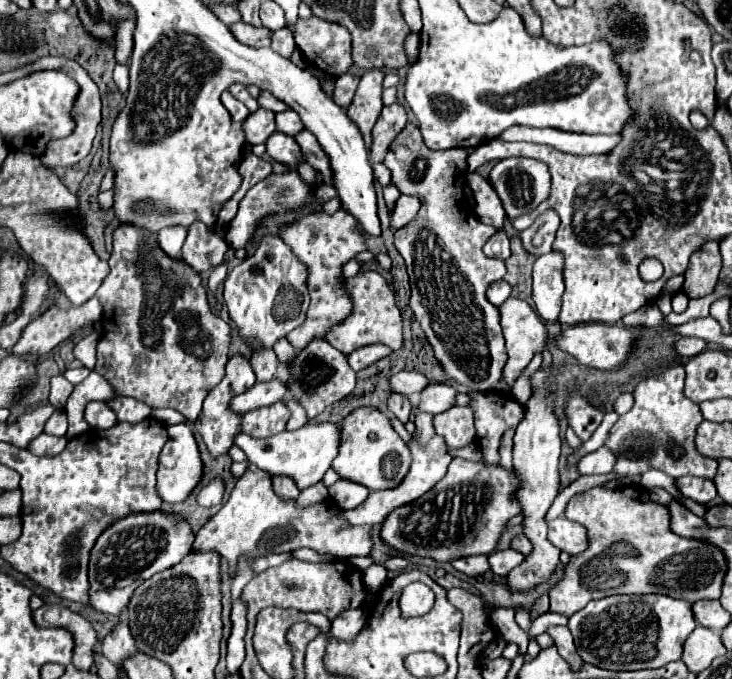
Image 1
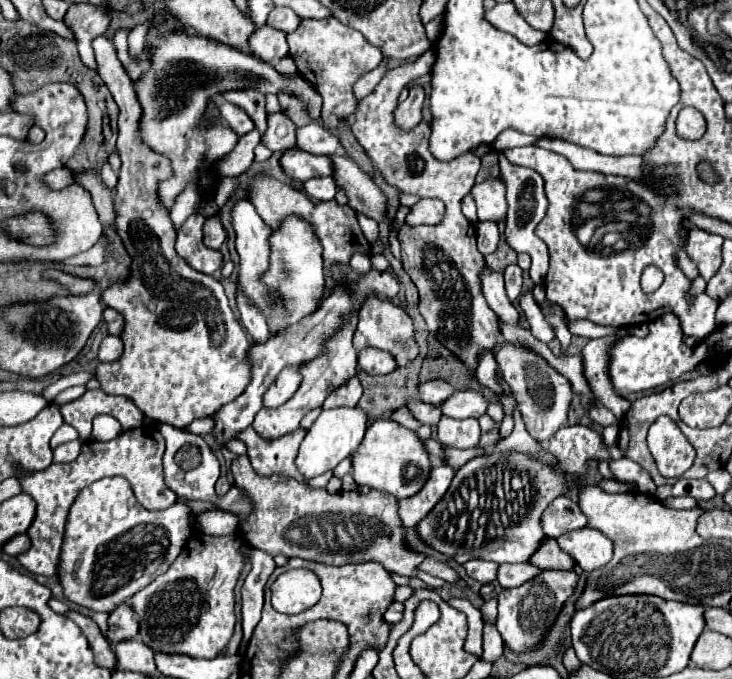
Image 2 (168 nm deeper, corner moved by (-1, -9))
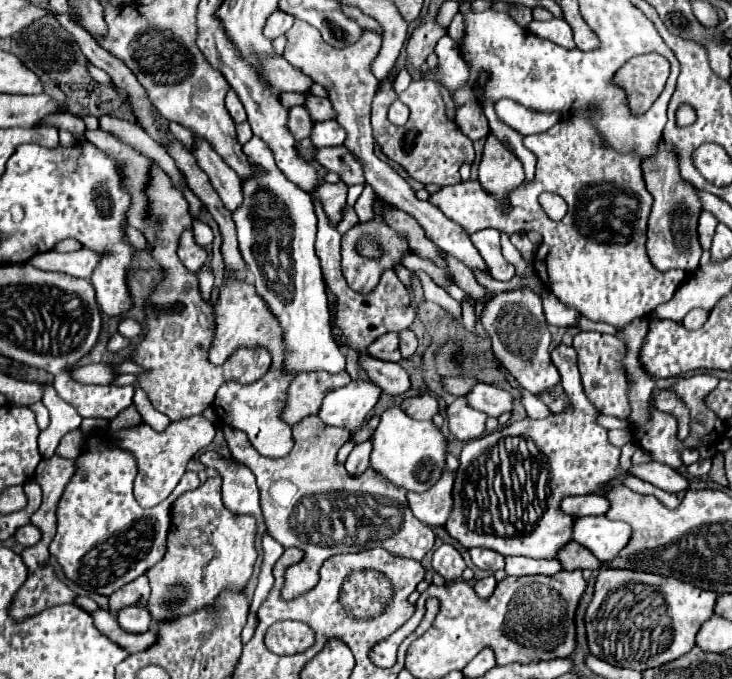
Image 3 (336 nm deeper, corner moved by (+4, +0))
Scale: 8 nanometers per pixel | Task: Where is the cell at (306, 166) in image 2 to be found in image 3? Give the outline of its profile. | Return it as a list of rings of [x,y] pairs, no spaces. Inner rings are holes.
[[[333,146],[333,148],[319,148],[315,154],[317,162],[321,166],[325,166],[329,172],[335,172],[341,176],[341,180],[347,186],[353,184],[365,184],[363,178],[363,166],[359,162],[359,158],[345,150],[345,146]]]

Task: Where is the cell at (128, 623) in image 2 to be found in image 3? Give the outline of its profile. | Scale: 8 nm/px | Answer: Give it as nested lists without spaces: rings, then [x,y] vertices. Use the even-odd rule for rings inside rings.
[[[143,574],[141,578],[129,582],[129,586],[123,586],[121,590],[113,592],[111,598],[109,598],[111,614],[117,614],[123,606],[129,606],[129,604],[145,604],[149,590],[151,590],[149,578],[147,578],[147,574]]]

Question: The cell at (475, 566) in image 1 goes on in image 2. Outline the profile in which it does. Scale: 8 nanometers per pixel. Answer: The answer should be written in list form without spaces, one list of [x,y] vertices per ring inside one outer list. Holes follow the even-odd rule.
[[[470,559],[464,563],[464,569],[466,569],[466,575],[478,583],[492,583],[496,579],[498,563],[490,563],[490,561],[482,561],[482,559]]]

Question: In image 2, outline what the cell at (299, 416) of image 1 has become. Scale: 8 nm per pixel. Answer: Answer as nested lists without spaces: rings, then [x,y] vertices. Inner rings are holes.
[[[248,427],[246,431],[238,435],[238,439],[246,443],[250,463],[254,471],[258,471],[258,475],[262,477],[284,475],[284,477],[292,477],[304,483],[304,477],[298,473],[294,465],[294,457],[298,453],[298,447],[304,435],[306,435],[306,429],[296,429],[290,435],[266,441],[260,435],[256,435],[252,427]]]

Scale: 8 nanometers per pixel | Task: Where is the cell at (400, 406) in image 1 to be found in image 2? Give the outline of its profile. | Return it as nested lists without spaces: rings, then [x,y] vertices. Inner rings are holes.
[[[400,407],[398,411],[394,411],[394,413],[392,413],[392,419],[394,419],[396,423],[400,423],[402,427],[412,429],[412,431],[416,431],[416,429],[420,427],[420,423],[412,417],[412,413],[410,413],[406,407]]]

